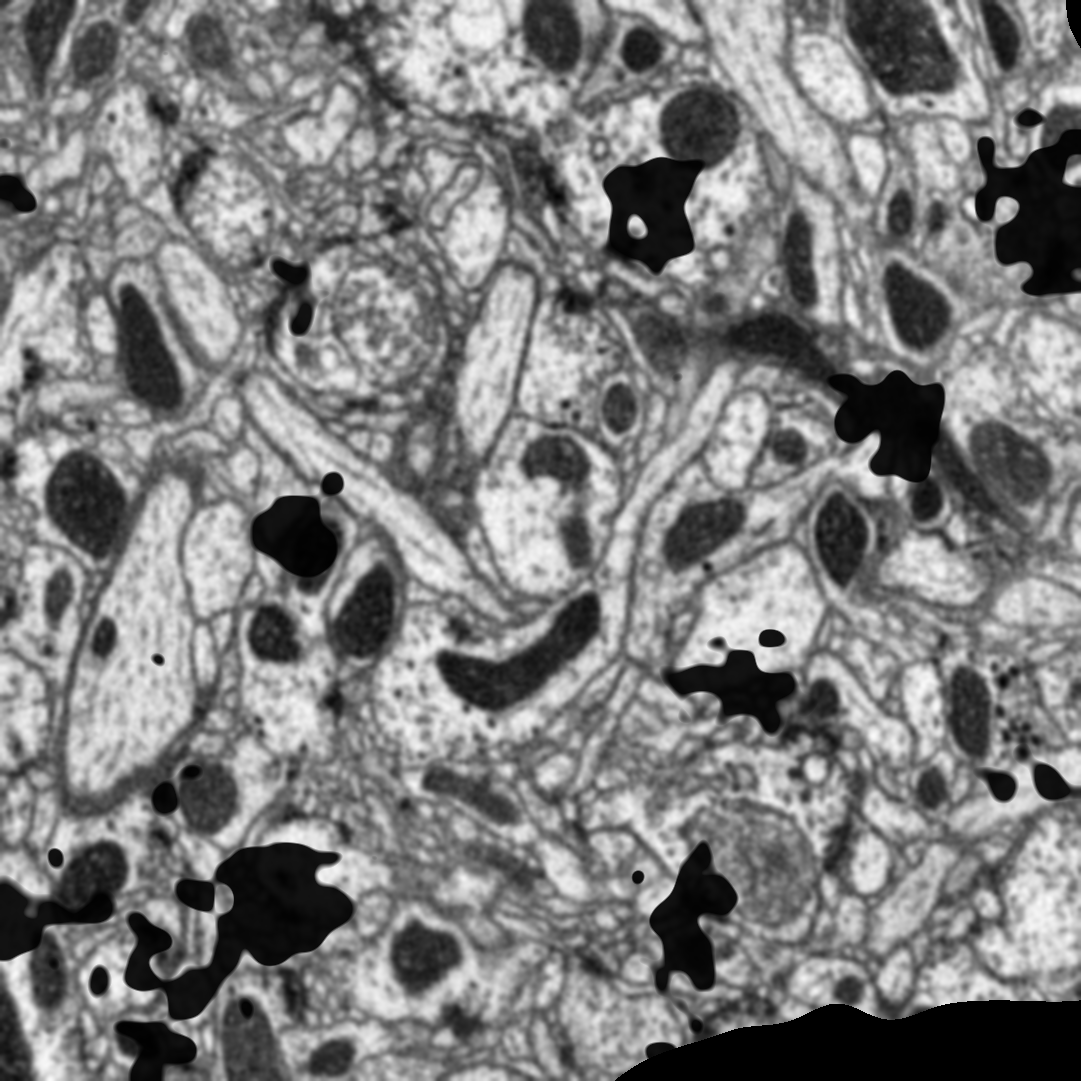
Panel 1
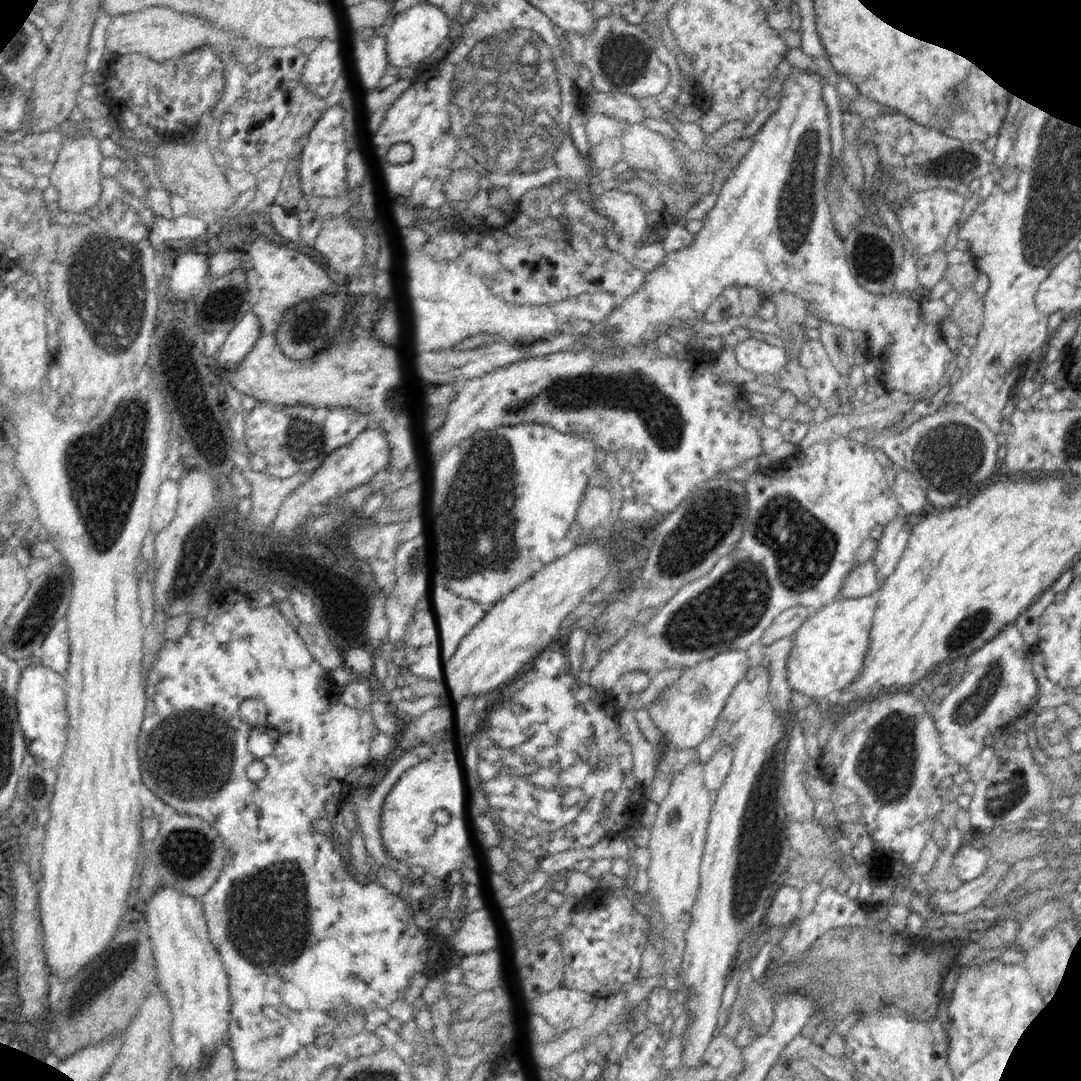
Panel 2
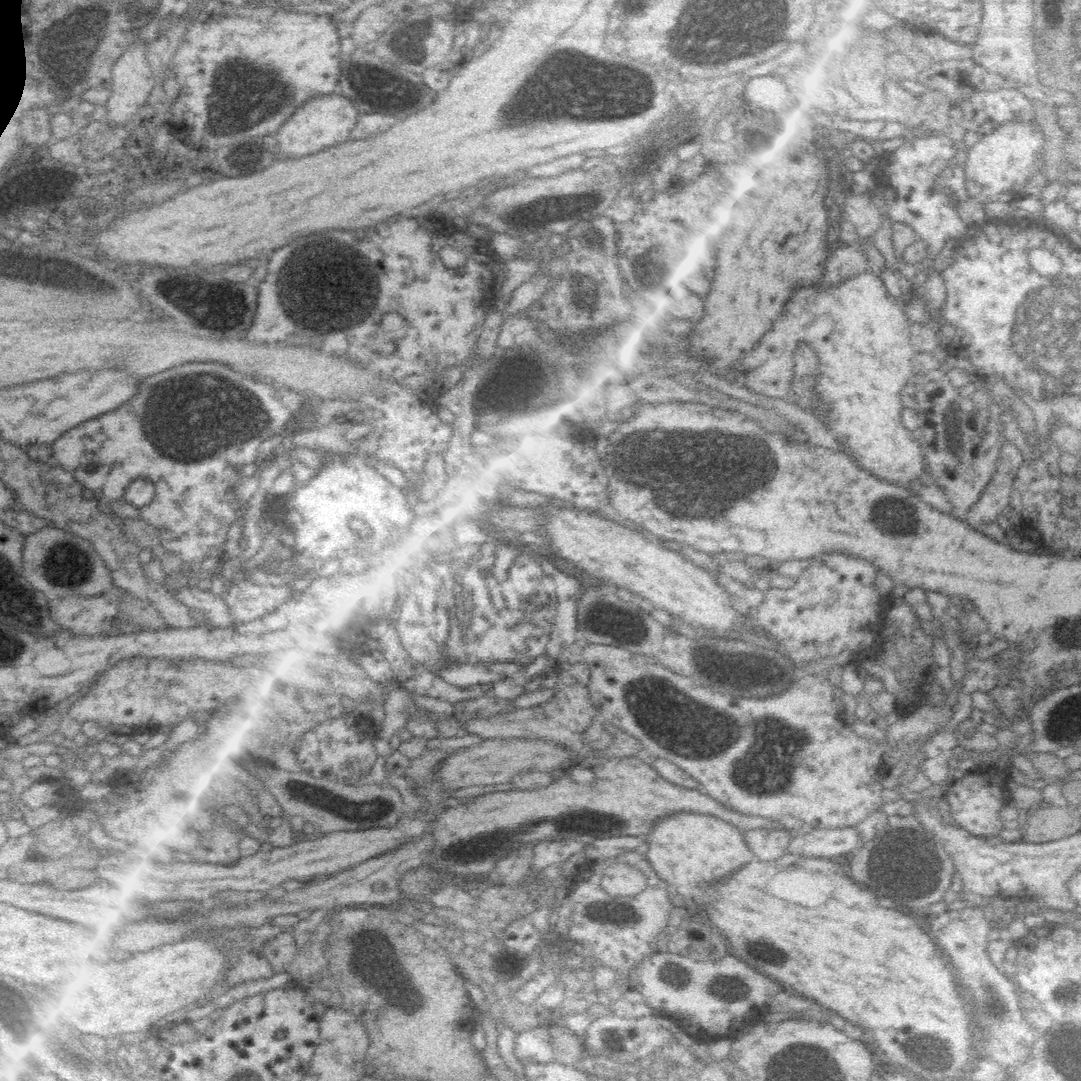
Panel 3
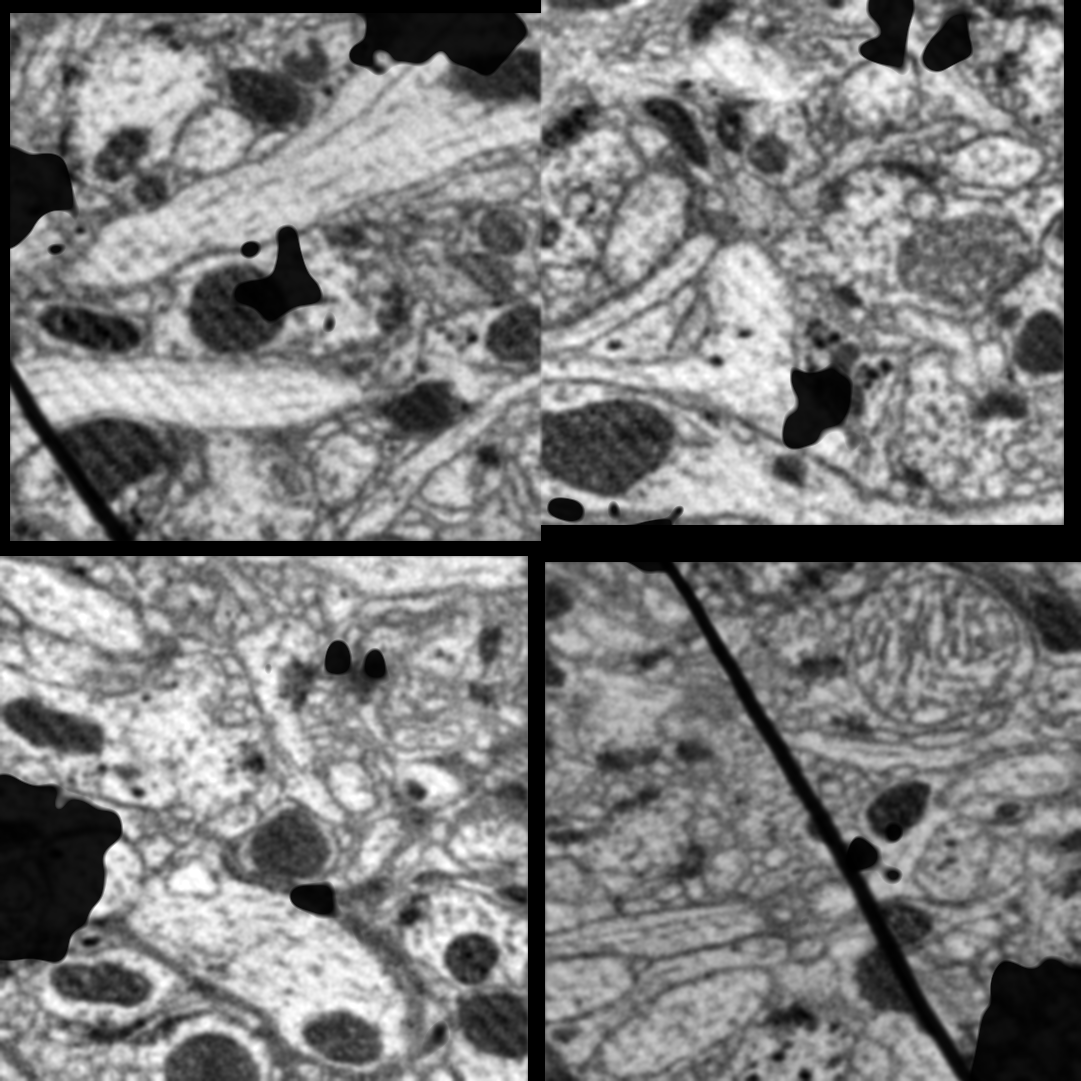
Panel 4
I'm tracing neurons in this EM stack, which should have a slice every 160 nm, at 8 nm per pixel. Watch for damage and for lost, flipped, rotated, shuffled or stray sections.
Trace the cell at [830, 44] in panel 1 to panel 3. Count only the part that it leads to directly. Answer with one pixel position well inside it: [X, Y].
[325, 120]

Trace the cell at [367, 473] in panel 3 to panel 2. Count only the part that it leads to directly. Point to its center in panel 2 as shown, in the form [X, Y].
[444, 781]

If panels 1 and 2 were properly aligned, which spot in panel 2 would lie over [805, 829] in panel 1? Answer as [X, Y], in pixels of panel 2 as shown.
[449, 109]

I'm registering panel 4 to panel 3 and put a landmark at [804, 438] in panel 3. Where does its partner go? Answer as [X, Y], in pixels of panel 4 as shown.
[694, 399]

